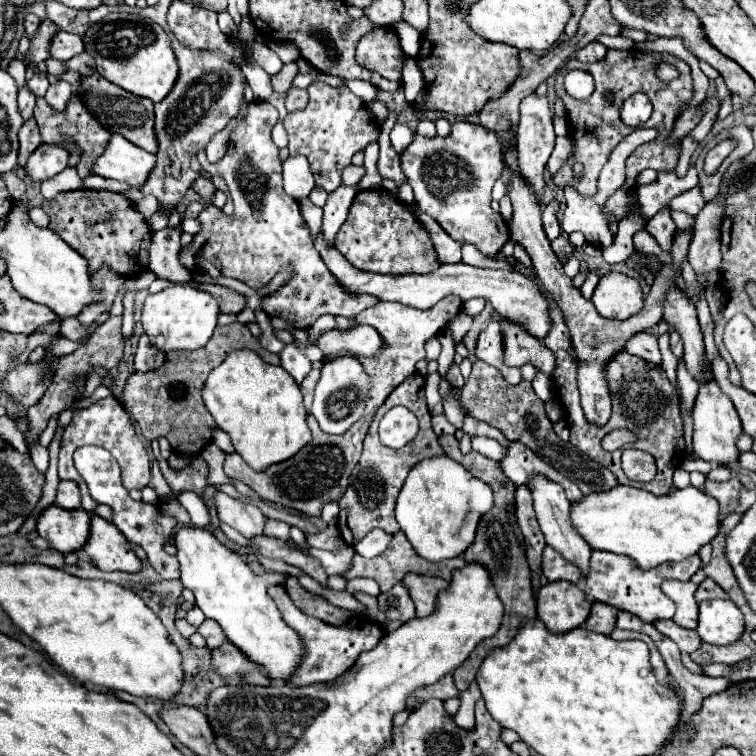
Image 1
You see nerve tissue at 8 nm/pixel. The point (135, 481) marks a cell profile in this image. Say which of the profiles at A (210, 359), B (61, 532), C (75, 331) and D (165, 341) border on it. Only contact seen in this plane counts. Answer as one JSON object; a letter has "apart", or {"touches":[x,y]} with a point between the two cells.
{"A":{"touches":[124,408]},"B":{"touches":[85,510]},"C":"apart","D":"apart"}

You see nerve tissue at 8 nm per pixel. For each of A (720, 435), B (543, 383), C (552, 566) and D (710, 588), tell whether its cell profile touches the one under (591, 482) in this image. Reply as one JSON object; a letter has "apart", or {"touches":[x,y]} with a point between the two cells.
{"A":"apart","B":{"touches":[536,392]},"C":"apart","D":"apart"}

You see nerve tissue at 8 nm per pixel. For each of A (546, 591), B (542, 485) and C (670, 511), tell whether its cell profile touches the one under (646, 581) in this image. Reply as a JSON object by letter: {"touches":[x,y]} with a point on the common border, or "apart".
{"A":{"touches":[585,593]},"B":{"touches":[589,565]},"C":{"touches":[637,563]}}

